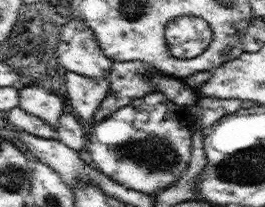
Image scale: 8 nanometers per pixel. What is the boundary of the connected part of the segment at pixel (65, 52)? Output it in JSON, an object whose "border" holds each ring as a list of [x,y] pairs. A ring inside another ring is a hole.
{"border":[[[71,17],[65,26],[63,26],[56,53],[58,61],[65,70],[81,74],[81,76],[87,78],[108,78],[113,66],[113,61],[101,51],[95,34],[79,18]]]}

